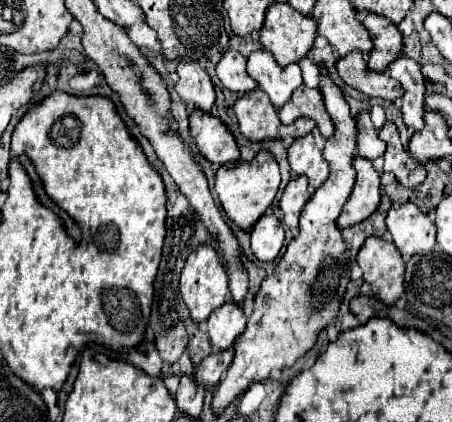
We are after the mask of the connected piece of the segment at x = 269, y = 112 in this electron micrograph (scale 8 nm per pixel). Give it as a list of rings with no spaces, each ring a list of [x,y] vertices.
[[[261,88],[251,90],[249,94],[241,96],[233,106],[239,118],[241,134],[251,142],[261,142],[267,138],[285,138],[287,134],[297,134],[297,124],[283,126],[269,96]]]

